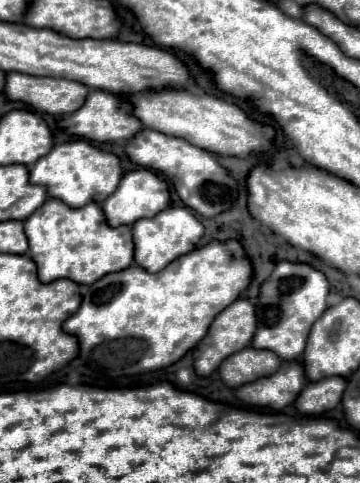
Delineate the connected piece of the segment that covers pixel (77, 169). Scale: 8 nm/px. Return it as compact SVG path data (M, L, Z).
M72 139L66 143L56 145L48 155L36 161L30 169L30 181L36 185L46 185L48 195L62 199L70 207L82 207L90 201L102 201L106 195L114 193L118 187L118 179L122 179L122 163L120 157L100 147L92 145L86 139Z

